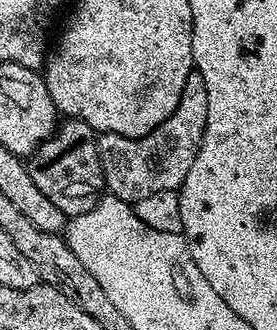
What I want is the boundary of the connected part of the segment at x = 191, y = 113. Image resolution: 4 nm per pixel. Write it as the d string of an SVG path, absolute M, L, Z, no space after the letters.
M197 70L188 74L188 82L184 82L184 94L180 94L180 102L176 110L156 130L146 136L128 138L117 136L111 132L101 133L97 137L98 150L102 154L102 169L106 172L106 187L114 194L145 194L147 192L165 192L181 189L184 178L188 178L188 170L192 170L192 162L202 144L202 135L208 122L208 90L204 78Z

